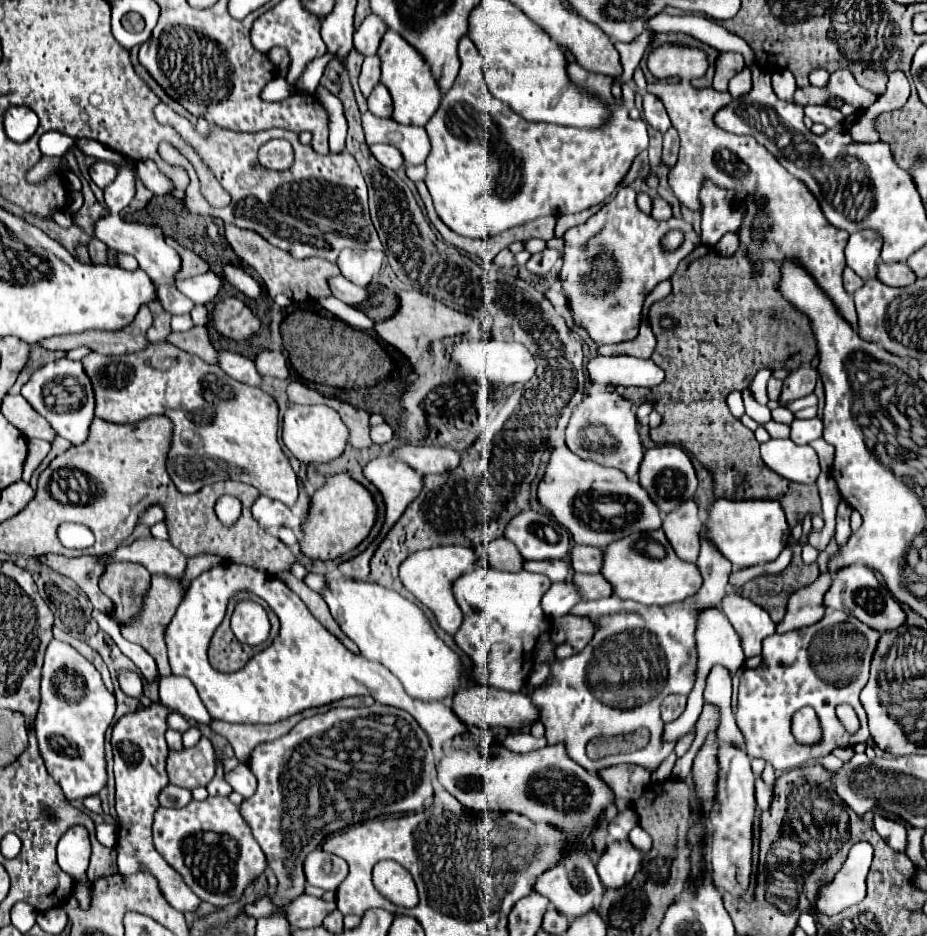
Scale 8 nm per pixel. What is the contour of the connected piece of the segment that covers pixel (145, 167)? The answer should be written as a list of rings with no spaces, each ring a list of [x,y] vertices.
[[[150,160],[141,161],[139,165],[139,176],[144,183],[144,188],[150,190],[154,196],[168,194],[172,190],[172,184],[156,170],[156,164]]]

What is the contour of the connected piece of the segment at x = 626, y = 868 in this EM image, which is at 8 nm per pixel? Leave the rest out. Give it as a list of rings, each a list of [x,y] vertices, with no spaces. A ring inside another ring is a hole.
[[[630,840],[612,842],[598,858],[596,870],[606,888],[618,888],[634,878],[640,860],[642,852]]]

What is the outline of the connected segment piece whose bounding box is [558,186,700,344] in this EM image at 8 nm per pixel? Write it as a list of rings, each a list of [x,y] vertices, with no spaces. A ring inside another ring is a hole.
[[[624,186],[618,190],[616,198],[608,204],[602,206],[602,210],[598,214],[594,214],[590,218],[588,224],[594,224],[598,226],[600,230],[596,234],[592,234],[590,238],[582,234],[576,234],[576,238],[584,240],[578,248],[574,248],[574,234],[564,234],[562,240],[564,240],[564,256],[562,256],[562,270],[558,274],[560,282],[562,282],[562,290],[566,294],[566,278],[582,278],[582,274],[586,274],[586,270],[590,270],[590,274],[586,274],[586,286],[582,286],[582,304],[578,304],[578,320],[580,320],[580,326],[590,334],[590,338],[596,342],[596,344],[614,344],[614,342],[624,342],[624,340],[632,340],[636,334],[638,334],[638,310],[642,308],[644,304],[644,298],[664,280],[668,280],[672,276],[672,272],[676,270],[678,262],[682,258],[686,258],[686,254],[690,254],[690,250],[694,250],[694,246],[700,244],[700,238],[698,234],[694,232],[692,224],[686,222],[684,218],[670,218],[670,220],[664,220],[664,222],[658,222],[654,220],[652,216],[644,214],[638,210],[636,206],[636,192],[630,188],[630,186]],[[672,228],[678,228],[684,232],[684,244],[674,250],[674,252],[664,252],[662,246],[660,246],[660,238],[672,230]],[[590,244],[596,244],[596,252],[590,250]],[[602,298],[608,298],[606,304],[594,304],[594,302],[588,302],[588,300],[602,300]]]

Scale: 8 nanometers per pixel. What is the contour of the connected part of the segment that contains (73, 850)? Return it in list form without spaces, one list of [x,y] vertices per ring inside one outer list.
[[[70,828],[58,842],[58,864],[76,882],[76,886],[86,886],[90,880],[86,876],[90,858],[90,840],[86,828]]]

